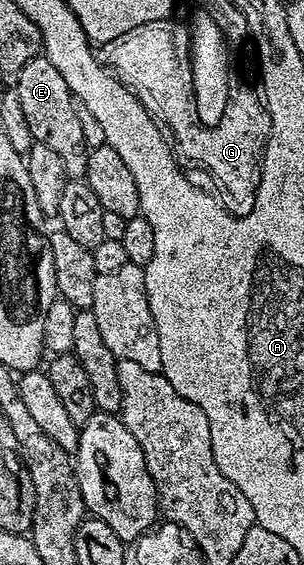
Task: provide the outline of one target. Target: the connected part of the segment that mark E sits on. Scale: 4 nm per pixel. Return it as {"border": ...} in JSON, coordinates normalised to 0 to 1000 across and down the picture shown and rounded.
{"border":[[[145,99],[76,113],[76,127],[63,127],[56,161],[63,186],[76,189],[76,205],[89,211],[89,227],[102,227],[109,250],[155,255],[155,262],[194,269],[214,306],[230,317],[276,317],[293,265],[273,248],[273,219],[260,219],[257,182],[220,156],[220,142],[207,142],[204,131],[181,122],[181,113],[168,113],[168,106]]]}

